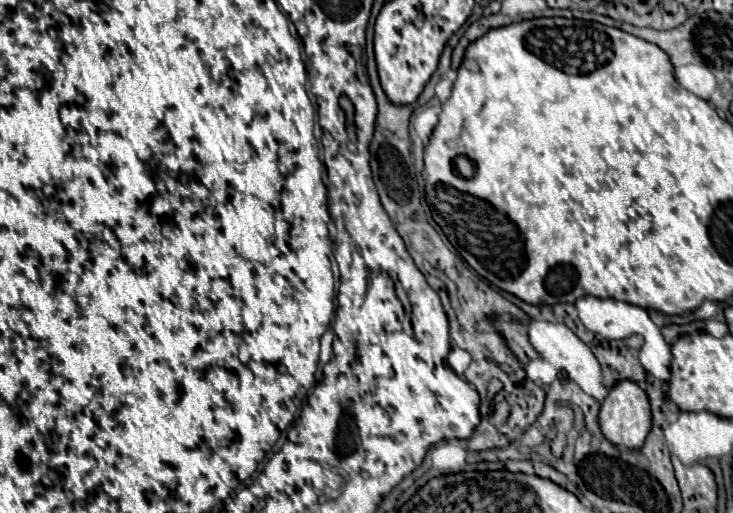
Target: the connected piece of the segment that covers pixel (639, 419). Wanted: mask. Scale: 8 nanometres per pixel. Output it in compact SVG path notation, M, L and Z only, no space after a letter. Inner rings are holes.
M623 380L615 388L611 388L611 392L607 394L607 398L601 404L599 426L601 426L603 436L611 444L617 444L617 446L623 446L623 448L629 448L629 450L643 448L645 436L649 434L649 428L653 426L653 416L651 416L651 408L649 408L649 398L639 388L639 384Z

